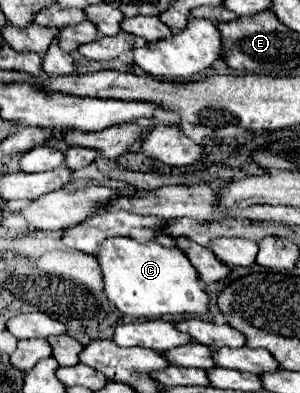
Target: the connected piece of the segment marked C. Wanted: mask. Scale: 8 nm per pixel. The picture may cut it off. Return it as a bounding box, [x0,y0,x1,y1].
[95,237,209,319]

